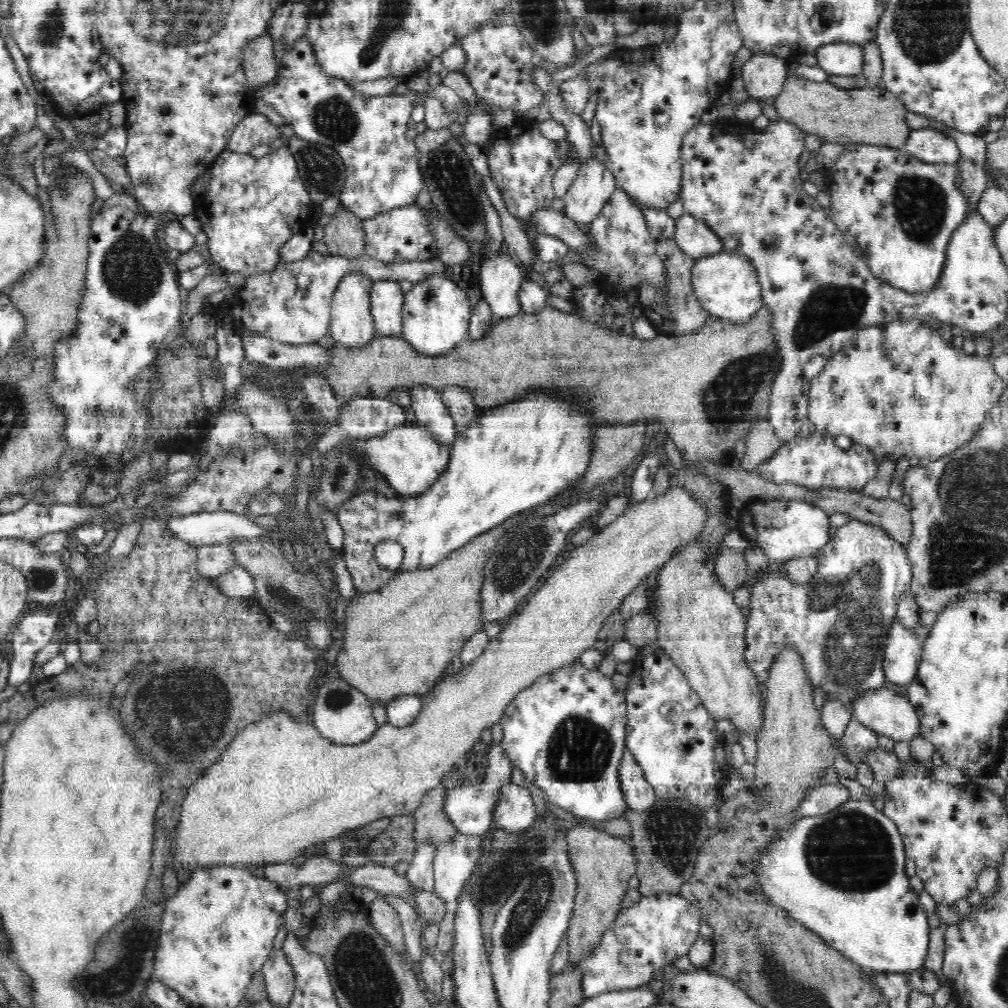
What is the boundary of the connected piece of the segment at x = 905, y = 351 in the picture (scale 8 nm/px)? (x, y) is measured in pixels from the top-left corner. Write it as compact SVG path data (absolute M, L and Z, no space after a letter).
M919 319L880 323L859 330L856 340L850 342L848 348L844 348L844 352L838 352L832 360L828 360L824 371L812 380L807 418L816 426L815 432L830 437L838 436L838 434L848 435L854 443L867 446L874 453L876 462L884 462L884 460L896 460L897 462L900 457L907 459L918 457L922 462L933 461L941 456L946 456L949 452L954 452L956 448L960 448L960 445L972 440L976 434L977 426L984 422L985 416L989 414L989 409L997 404L1006 385L995 372L991 359L976 357L967 354L962 348L952 347L952 344L948 344L942 339L938 331L931 330L927 325L921 324Z

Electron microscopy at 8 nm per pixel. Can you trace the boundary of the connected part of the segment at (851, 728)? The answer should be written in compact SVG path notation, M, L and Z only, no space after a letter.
M854 719L848 723L844 735L840 738L840 753L858 769L858 783L866 790L872 786L872 770L868 767L867 756L879 748L879 735Z

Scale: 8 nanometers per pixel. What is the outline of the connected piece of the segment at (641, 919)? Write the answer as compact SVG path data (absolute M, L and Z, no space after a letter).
M662 892L650 893L648 896L642 895L636 904L619 911L613 927L604 933L599 946L578 964L579 969L583 972L583 996L592 998L598 994L637 988L642 984L647 984L658 968L665 966L668 969L670 960L688 954L692 944L701 937L701 921L699 910L679 894Z

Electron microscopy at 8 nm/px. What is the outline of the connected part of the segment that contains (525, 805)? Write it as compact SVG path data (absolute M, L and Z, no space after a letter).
M511 784L502 788L494 809L496 828L508 835L520 835L535 823L538 816L528 787Z

